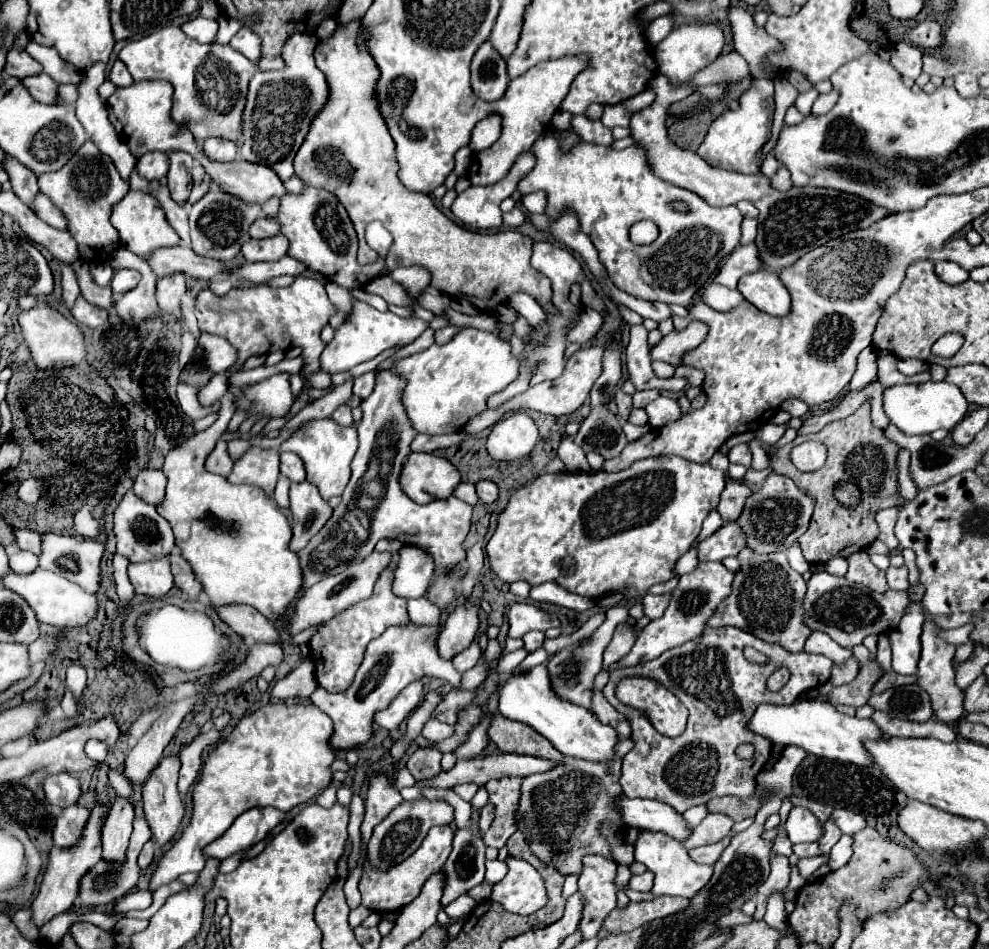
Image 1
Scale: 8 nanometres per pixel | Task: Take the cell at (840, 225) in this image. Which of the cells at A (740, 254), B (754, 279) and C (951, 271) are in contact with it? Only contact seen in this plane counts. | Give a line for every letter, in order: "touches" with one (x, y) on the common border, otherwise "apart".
A: touches (760, 254)
B: touches (771, 270)
C: apart

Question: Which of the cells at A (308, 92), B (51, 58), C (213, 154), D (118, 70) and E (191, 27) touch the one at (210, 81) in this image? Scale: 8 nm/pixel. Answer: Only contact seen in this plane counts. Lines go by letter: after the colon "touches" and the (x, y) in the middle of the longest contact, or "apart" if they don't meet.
A: touches (245, 106)
B: apart
C: touches (222, 138)
D: touches (126, 68)
E: touches (194, 37)

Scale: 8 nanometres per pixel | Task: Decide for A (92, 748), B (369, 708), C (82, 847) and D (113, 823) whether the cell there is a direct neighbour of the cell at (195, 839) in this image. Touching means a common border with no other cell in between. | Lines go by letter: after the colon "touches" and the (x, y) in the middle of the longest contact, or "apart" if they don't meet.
A: apart
B: touches (332, 724)
C: apart
D: apart

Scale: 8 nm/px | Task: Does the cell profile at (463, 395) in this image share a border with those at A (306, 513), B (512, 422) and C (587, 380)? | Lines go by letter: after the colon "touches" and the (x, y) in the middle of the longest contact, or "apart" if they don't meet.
A: apart
B: apart
C: touches (474, 417)

